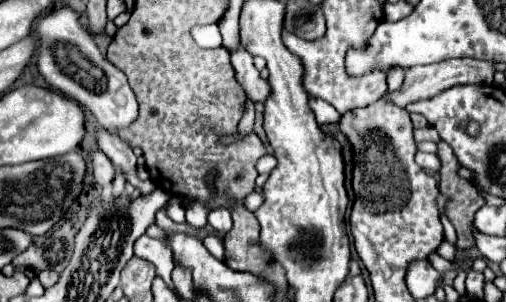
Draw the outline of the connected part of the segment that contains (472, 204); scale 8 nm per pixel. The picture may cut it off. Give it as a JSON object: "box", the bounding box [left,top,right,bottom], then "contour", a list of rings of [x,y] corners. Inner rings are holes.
{"box":[437,142,485,250],"contour":[[[437,142],[437,156],[441,160],[439,170],[439,190],[449,196],[447,204],[447,218],[457,230],[457,246],[461,250],[473,248],[473,216],[475,212],[485,204],[485,198],[477,192],[477,188],[469,182],[457,176],[459,162],[453,154],[453,150],[445,142]]]}

